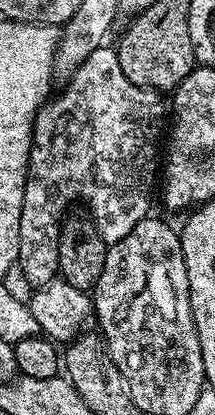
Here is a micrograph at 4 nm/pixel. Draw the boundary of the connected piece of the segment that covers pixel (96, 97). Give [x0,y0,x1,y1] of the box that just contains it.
[17,44,165,288]

